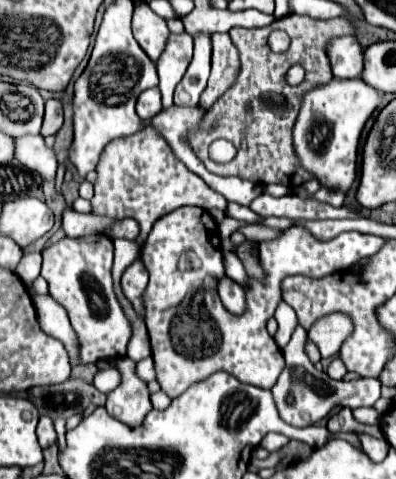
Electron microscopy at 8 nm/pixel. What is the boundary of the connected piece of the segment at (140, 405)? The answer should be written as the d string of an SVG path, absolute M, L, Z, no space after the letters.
M119 358L115 368L121 374L121 384L107 394L107 412L125 422L127 426L139 426L147 412L153 408L149 400L147 382L141 380L135 372L135 362L131 358Z

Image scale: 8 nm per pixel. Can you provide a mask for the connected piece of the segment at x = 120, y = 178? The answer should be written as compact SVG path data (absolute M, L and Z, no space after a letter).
M151 128L127 138L115 138L115 142L107 144L95 172L95 196L91 200L93 214L111 218L135 218L141 226L141 234L137 238L139 246L145 242L153 222L175 208L199 206L205 210L225 210L227 206L227 200L219 192L211 190L197 174L187 170L187 166L173 156L169 144Z

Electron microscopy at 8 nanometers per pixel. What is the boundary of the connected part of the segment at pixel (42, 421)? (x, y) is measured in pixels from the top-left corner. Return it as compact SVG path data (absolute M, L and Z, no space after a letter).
M41 416L39 418L37 437L41 448L47 448L57 440L57 434L55 434L55 428L53 428L53 420L49 416Z

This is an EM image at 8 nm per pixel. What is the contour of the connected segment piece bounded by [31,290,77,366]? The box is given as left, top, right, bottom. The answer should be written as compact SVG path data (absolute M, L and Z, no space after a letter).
M31 290L31 298L37 308L37 322L39 322L41 330L45 334L61 340L69 352L71 366L77 366L77 360L75 360L77 338L69 324L67 310L63 310L63 306L59 306L59 302L55 302L55 298L51 298L49 294L39 294L39 292Z

